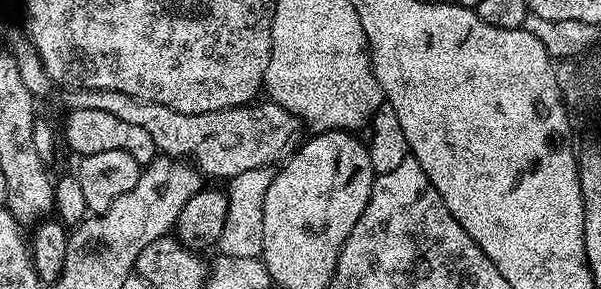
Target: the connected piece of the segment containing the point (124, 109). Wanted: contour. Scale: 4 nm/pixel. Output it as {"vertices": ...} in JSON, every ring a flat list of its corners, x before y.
{"vertices":[[74,89,65,94,64,101,69,110,106,111,110,115,118,115,118,119,126,119,126,123,134,123,150,135,163,156,187,159,205,178,231,179,242,175,242,171,275,166,291,157,302,141,300,121,296,118,299,116,271,99,213,113,183,113,122,91]]}

